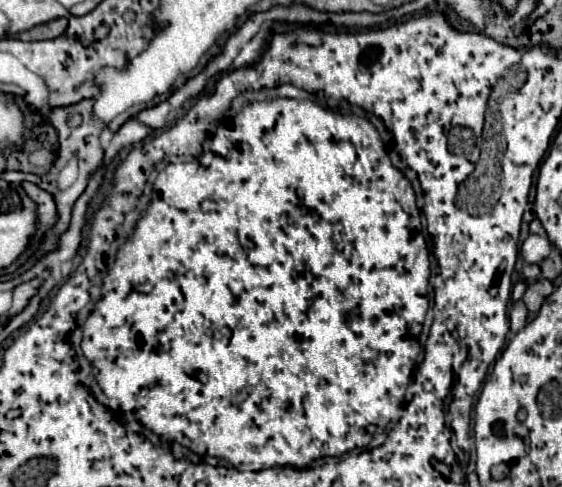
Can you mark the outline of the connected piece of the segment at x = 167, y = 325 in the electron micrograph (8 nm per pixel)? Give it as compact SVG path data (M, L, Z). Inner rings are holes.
M283 98L283 100L271 100L271 102L251 102L233 120L227 120L225 124L221 124L217 128L217 134L213 136L211 148L197 162L169 164L163 172L159 172L155 184L157 184L157 190L153 192L153 200L147 206L145 214L137 222L137 228L133 232L133 240L127 240L119 248L115 264L105 274L103 300L95 306L95 310L89 314L89 318L87 318L85 326L83 326L83 336L85 338L83 338L81 350L95 364L95 368L99 370L97 382L101 384L105 396L109 400L117 402L121 406L121 410L127 414L127 418L137 418L143 426L147 426L149 430L153 430L161 438L175 440L175 442L199 452L201 456L207 454L207 456L231 460L237 468L241 468L245 464L255 464L255 460L257 460L257 464L263 462L261 468L273 468L273 466L313 468L313 466L323 464L323 460L329 458L329 456L341 456L343 452L347 452L351 448L365 446L375 432L379 432L379 430L383 430L387 426L387 422L399 410L399 406L401 406L401 402L405 398L405 390L407 390L409 380L411 380L411 366L417 364L415 362L415 340L417 340L415 338L415 314L425 314L427 308L429 308L429 300L427 300L429 250L427 250L425 236L421 232L421 220L419 220L419 212L417 212L417 206L415 206L415 194L409 188L409 184L403 178L403 174L391 166L387 156L383 156L383 144L381 144L381 140L377 136L375 126L367 118L361 118L361 116L333 114L325 106L315 104L311 100Z

